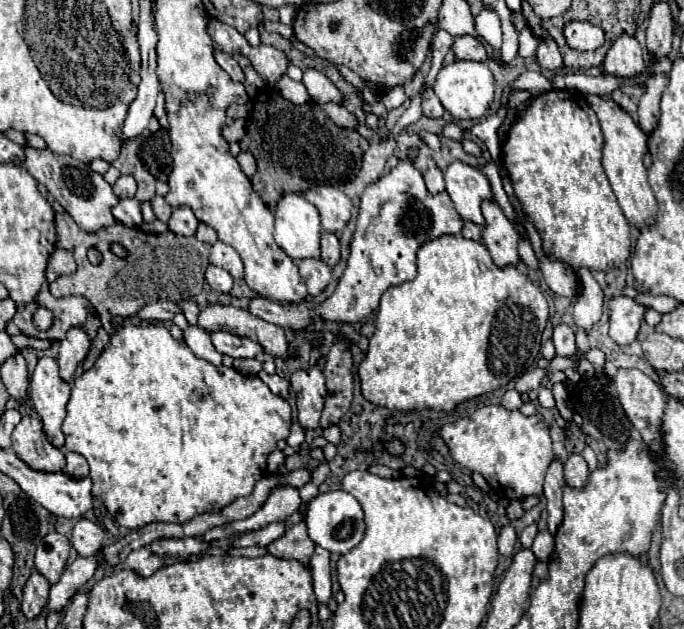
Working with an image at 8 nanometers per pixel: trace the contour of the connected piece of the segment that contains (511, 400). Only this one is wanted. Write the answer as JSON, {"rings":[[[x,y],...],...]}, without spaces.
{"rings":[[[508,390],[508,392],[504,394],[504,398],[502,398],[502,406],[504,406],[506,410],[518,410],[518,408],[522,406],[520,394],[518,394],[516,390]]]}

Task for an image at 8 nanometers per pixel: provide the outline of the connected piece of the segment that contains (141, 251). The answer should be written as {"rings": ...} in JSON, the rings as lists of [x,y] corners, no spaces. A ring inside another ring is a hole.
{"rings":[[[62,212],[56,214],[56,234],[58,234],[58,248],[72,250],[78,270],[70,276],[60,276],[56,282],[50,284],[52,296],[70,296],[80,294],[90,300],[96,314],[100,316],[102,328],[112,334],[118,324],[116,318],[126,318],[136,314],[148,302],[158,300],[186,300],[202,292],[204,286],[204,272],[208,268],[208,252],[210,246],[196,240],[194,236],[178,236],[174,232],[164,234],[148,234],[140,228],[128,228],[124,224],[108,226],[96,234],[88,234],[76,226],[70,214]],[[120,242],[130,256],[126,260],[114,256],[110,252],[110,244]],[[88,248],[98,248],[102,254],[102,262],[92,266],[86,258]]]}

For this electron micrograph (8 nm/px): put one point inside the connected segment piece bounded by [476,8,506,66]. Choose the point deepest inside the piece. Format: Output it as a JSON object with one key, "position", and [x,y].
{"position":[488,26]}

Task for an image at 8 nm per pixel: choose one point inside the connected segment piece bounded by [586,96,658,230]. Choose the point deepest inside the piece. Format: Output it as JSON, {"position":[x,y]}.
{"position":[625,145]}

